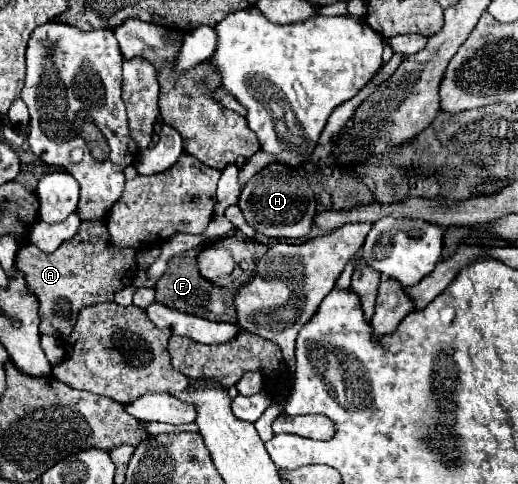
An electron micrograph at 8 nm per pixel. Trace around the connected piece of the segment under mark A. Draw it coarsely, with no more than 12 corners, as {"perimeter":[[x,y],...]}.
{"perimeter":[[106,220],[82,222],[16,266],[40,300],[40,334],[64,342],[84,306],[132,284],[136,250],[110,246]]}

